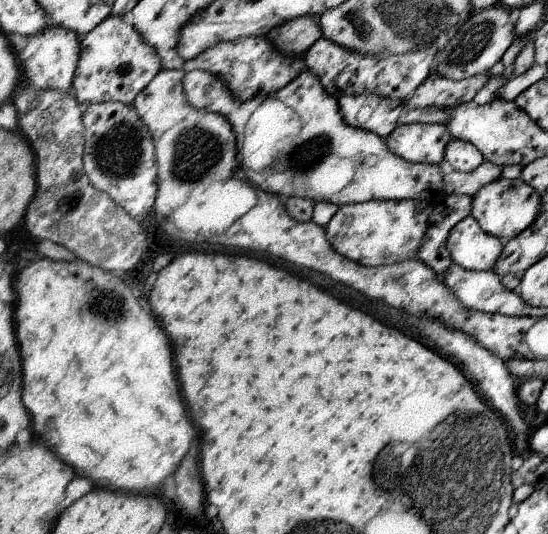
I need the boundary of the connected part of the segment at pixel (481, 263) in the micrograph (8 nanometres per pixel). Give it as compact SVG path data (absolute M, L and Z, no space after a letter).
M472 215L455 224L447 240L454 263L474 272L492 270L504 245L502 239L484 232Z

